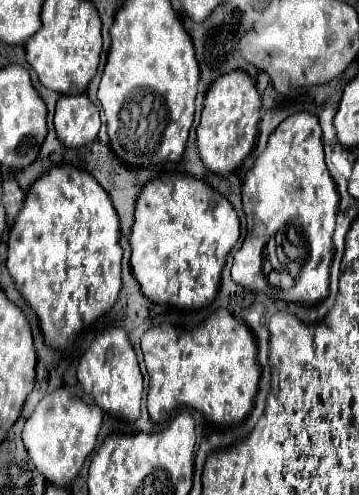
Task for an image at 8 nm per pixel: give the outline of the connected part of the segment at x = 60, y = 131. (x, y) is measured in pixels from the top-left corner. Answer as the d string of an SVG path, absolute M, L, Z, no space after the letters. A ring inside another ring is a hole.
M87 94L59 96L55 110L55 132L57 138L69 148L79 148L95 140L99 132L99 110Z

